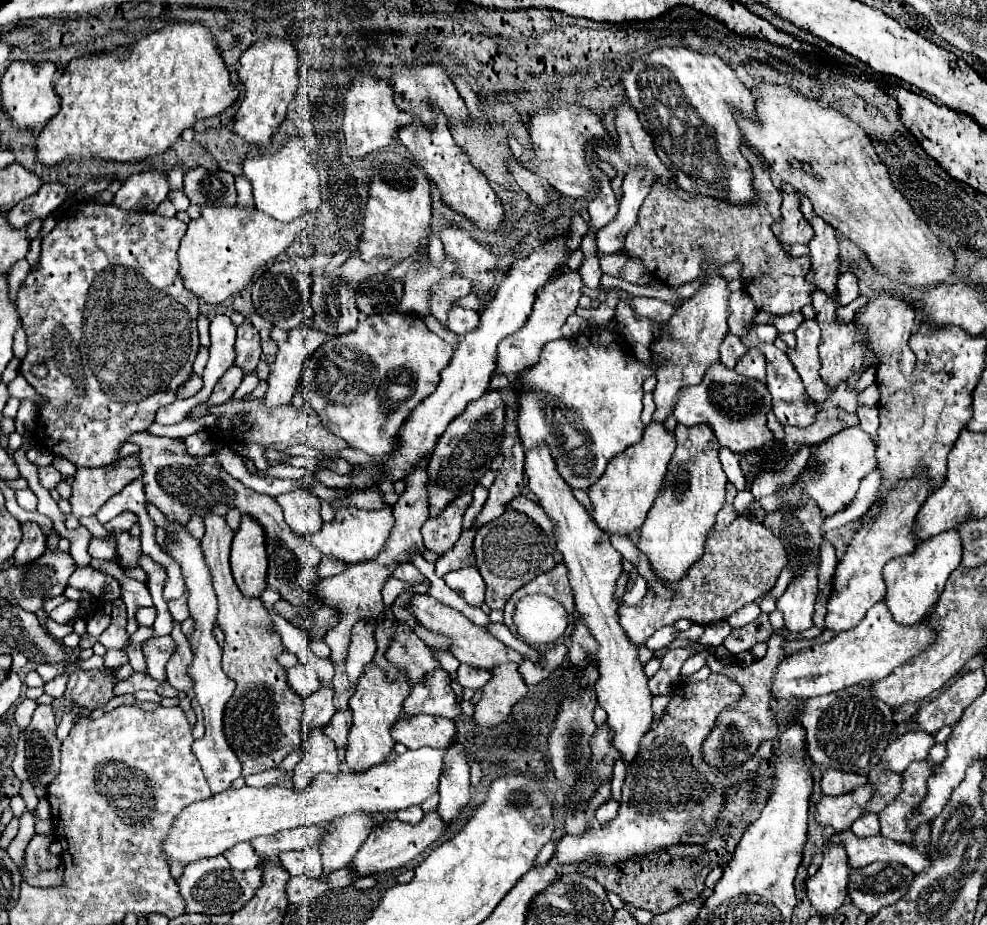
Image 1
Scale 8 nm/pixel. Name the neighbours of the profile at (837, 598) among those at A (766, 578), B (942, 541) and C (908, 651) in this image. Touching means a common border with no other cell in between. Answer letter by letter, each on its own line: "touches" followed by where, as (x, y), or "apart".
A: apart
B: touches (889, 561)
C: touches (861, 619)

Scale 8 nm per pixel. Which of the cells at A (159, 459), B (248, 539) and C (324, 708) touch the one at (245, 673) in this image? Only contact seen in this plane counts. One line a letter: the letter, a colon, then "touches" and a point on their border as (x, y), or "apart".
A: touches (214, 513)
B: touches (232, 574)
C: touches (301, 722)

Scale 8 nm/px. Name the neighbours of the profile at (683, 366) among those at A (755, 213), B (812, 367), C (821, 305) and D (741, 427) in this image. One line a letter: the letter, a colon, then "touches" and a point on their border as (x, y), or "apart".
A: touches (707, 269)
B: apart
C: apart
D: touches (691, 385)

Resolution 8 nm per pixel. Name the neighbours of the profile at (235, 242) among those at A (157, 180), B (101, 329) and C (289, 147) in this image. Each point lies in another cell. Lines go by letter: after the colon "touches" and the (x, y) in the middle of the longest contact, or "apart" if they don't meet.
A: apart
B: touches (179, 267)
C: touches (277, 219)

